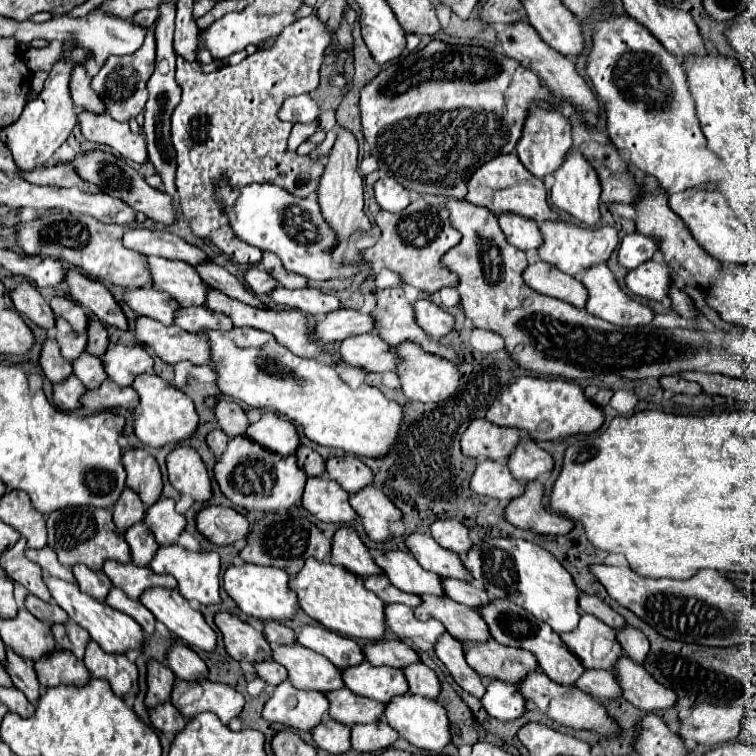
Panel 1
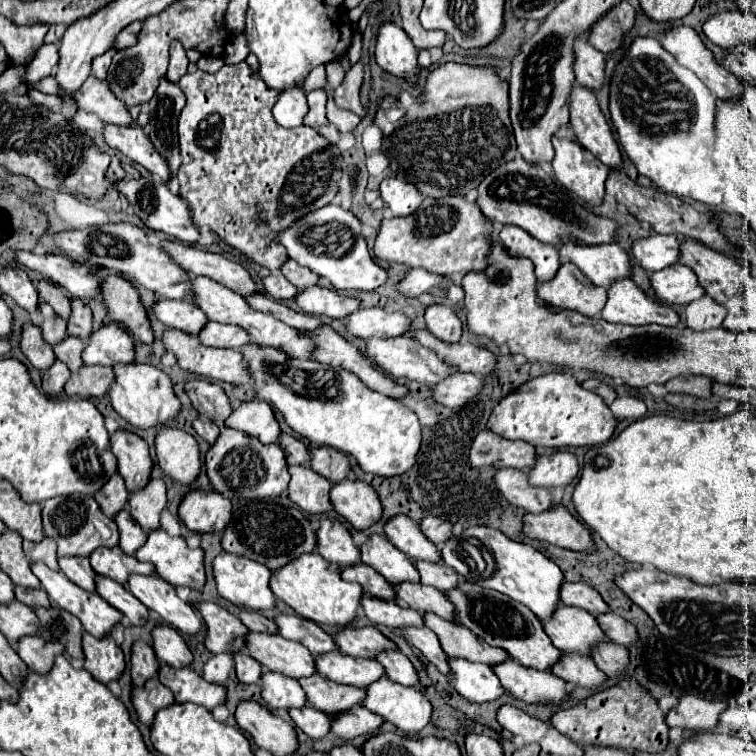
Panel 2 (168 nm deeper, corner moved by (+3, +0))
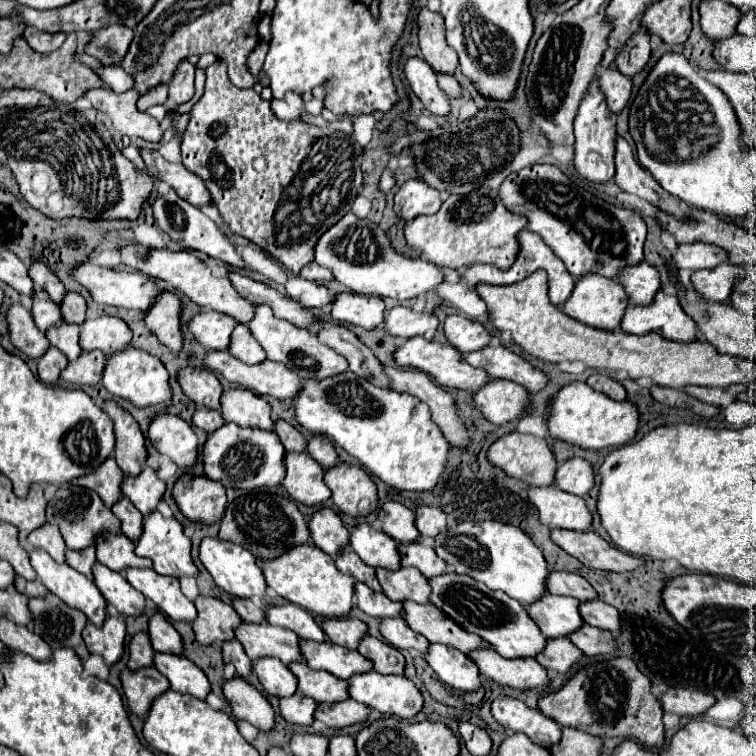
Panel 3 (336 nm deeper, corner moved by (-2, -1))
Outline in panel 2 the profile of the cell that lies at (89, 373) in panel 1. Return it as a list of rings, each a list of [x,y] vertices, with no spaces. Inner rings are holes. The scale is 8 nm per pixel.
[[[67,336],[63,342],[59,342],[59,344],[53,346],[53,352],[55,352],[57,360],[65,362],[69,366],[71,374],[75,374],[83,366],[83,360],[81,360],[83,348],[85,348],[85,342],[83,340],[73,338],[73,336]]]

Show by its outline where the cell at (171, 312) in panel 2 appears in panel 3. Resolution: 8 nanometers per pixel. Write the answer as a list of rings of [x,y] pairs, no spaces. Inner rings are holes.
[[[202,311],[196,315],[188,329],[194,333],[194,337],[210,351],[210,349],[224,349],[228,351],[230,335],[236,321],[234,317],[228,317],[218,311]]]

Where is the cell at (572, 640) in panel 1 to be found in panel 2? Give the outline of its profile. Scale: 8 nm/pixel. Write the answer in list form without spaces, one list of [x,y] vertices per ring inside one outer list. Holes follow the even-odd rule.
[[[561,604],[555,610],[553,618],[543,626],[551,642],[563,654],[591,656],[593,646],[605,640],[603,630],[599,628],[595,616],[591,616],[587,610],[565,606],[565,604]]]

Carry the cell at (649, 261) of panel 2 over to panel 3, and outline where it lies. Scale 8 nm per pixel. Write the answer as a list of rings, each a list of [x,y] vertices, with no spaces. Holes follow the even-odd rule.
[[[690,243],[690,245],[680,245],[672,261],[678,269],[700,271],[700,269],[714,269],[716,265],[728,261],[728,253],[716,245]]]

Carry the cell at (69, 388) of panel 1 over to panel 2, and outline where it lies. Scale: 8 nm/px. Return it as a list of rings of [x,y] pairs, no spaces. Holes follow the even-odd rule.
[[[55,362],[45,374],[43,374],[43,392],[51,398],[59,398],[63,394],[63,388],[67,380],[71,378],[69,368],[63,362]]]

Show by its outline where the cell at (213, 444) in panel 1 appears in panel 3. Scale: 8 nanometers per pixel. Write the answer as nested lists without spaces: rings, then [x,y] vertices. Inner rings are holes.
[[[202,407],[202,409],[196,409],[196,413],[192,415],[192,423],[206,433],[214,433],[216,429],[220,429],[224,425],[224,419],[218,411]]]

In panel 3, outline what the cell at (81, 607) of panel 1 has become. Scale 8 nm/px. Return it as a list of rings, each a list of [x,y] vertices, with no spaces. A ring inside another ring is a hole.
[[[32,549],[30,563],[48,591],[58,595],[66,605],[84,611],[94,625],[102,625],[106,619],[106,599],[92,579],[76,573],[66,563],[56,563],[44,549]]]

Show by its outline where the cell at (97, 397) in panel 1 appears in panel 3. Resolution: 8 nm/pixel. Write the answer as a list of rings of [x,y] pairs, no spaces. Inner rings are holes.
[[[98,349],[94,351],[82,351],[80,357],[76,361],[70,361],[66,369],[62,369],[60,379],[68,385],[96,385],[102,379],[102,371],[104,371],[104,353],[100,353]]]

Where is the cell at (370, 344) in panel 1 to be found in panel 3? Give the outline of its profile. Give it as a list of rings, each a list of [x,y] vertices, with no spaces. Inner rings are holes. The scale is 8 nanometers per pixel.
[[[412,337],[408,339],[404,345],[400,345],[396,349],[396,363],[398,365],[404,365],[404,367],[414,367],[414,369],[420,369],[424,373],[428,373],[438,385],[442,387],[454,387],[454,389],[464,389],[464,391],[476,391],[476,389],[482,389],[490,377],[486,375],[484,369],[476,369],[472,367],[470,363],[466,363],[466,359],[462,357],[462,353],[452,347],[452,345],[442,345],[438,341],[428,341],[424,337]]]

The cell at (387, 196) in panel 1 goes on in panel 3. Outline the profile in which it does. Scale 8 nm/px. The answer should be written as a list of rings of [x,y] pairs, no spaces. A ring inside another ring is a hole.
[[[406,181],[394,195],[394,213],[410,223],[418,215],[432,215],[444,203],[438,189],[424,181]]]

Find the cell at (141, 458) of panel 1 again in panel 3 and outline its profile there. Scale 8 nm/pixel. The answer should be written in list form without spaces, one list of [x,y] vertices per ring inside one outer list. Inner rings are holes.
[[[104,401],[102,411],[114,421],[114,433],[116,433],[114,457],[118,467],[126,475],[140,473],[142,467],[146,465],[146,445],[138,423],[128,411],[118,407],[114,401]]]

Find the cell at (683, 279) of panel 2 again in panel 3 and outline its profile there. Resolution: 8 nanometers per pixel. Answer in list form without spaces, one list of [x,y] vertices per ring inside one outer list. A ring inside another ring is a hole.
[[[722,263],[714,269],[702,269],[692,273],[690,281],[696,293],[700,293],[704,299],[712,301],[728,301],[734,287],[744,281],[752,273],[752,267],[748,265],[732,265]]]

